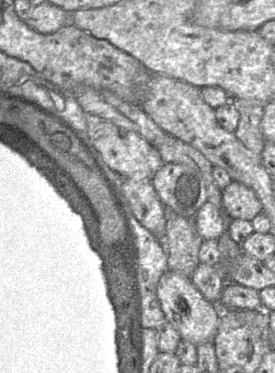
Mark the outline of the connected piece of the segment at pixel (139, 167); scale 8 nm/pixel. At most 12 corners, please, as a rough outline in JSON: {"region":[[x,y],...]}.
{"region":[[93,115],[88,131],[123,178],[151,179],[164,164],[135,131]]}

